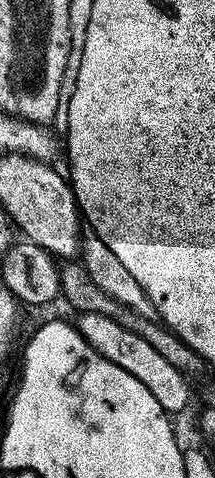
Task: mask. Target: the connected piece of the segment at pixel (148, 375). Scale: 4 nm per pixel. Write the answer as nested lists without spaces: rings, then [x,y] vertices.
[[[83,311],[77,318],[78,332],[88,341],[88,345],[92,345],[92,349],[96,349],[104,357],[108,357],[112,365],[120,365],[120,369],[132,373],[132,377],[136,377],[136,381],[140,381],[148,389],[148,393],[152,393],[152,397],[160,401],[166,412],[182,411],[189,405],[191,380],[181,375],[176,365],[172,365],[160,354],[160,349],[156,349],[151,343],[144,341],[144,337],[132,333],[112,317],[104,317],[104,313]]]

